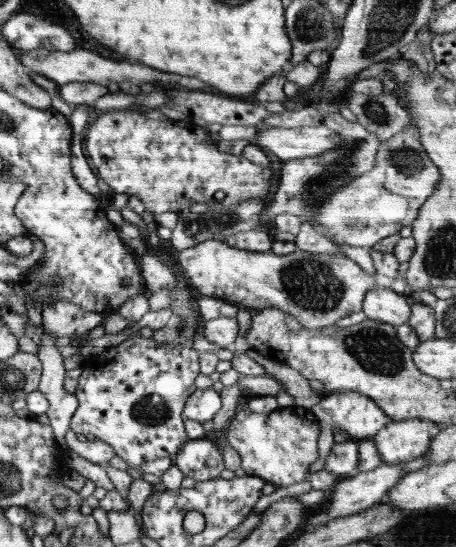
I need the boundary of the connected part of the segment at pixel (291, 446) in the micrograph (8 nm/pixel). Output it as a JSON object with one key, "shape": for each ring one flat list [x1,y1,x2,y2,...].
{"shape":[[298,406,278,408,268,414,242,410,224,430,224,442,232,448,241,460,246,475,264,479,278,487,292,486,308,480,315,491,329,493,341,478,321,471,310,472,310,466,319,459,319,424,309,409]]}

